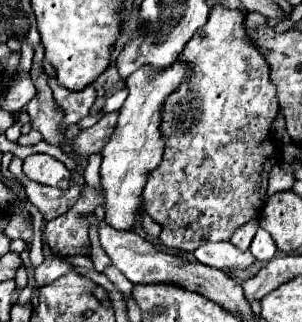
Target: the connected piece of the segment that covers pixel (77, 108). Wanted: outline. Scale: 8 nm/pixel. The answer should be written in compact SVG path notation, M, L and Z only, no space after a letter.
M52 78L48 80L52 90L54 90L54 100L56 100L56 106L64 112L64 118L60 124L60 129L65 130L71 124L75 124L90 114L90 108L96 100L96 90L94 86L88 86L80 92L72 92L64 86L58 86L58 82L54 82Z

